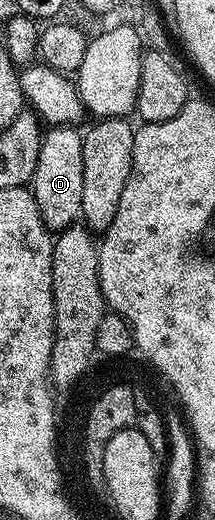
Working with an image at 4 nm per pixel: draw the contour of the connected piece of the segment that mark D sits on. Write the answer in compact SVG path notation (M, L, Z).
M52 126L43 134L31 190L38 210L41 211L42 221L52 231L67 229L80 218L83 190L82 143L82 134L74 126Z

